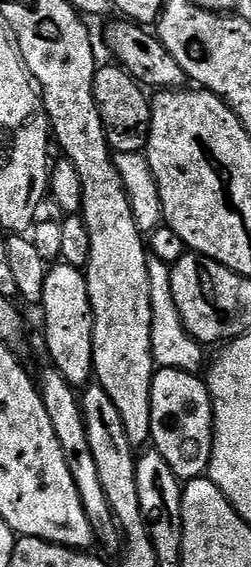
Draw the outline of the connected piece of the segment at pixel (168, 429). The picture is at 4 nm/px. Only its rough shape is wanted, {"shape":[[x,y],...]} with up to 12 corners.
{"shape":[[158,369],[152,447],[179,481],[201,479],[214,402],[192,373]]}

